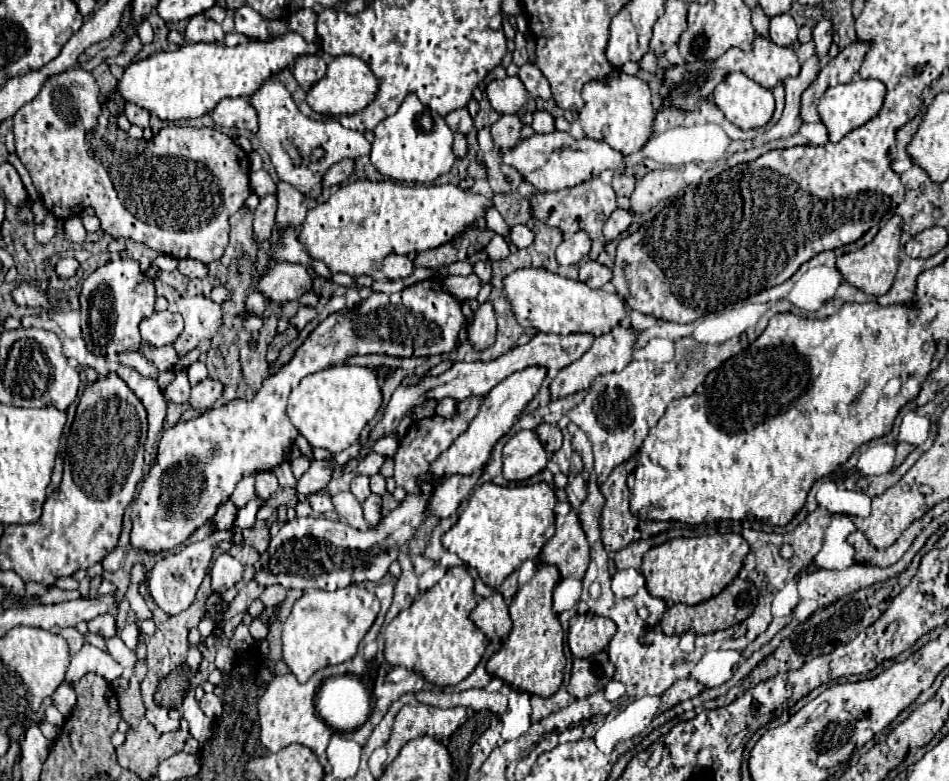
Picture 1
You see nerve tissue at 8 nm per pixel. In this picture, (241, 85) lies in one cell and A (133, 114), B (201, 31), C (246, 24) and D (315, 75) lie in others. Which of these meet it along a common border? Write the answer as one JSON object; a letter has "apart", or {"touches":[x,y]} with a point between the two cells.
{"A":{"touches":[139,105]},"B":{"touches":[204,42]},"C":{"touches":[259,40]},"D":{"touches":[303,57]}}

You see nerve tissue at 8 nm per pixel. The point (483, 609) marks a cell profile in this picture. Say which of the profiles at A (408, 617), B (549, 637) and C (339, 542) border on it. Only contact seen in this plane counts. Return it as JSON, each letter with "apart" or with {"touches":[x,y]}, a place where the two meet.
{"A":{"touches":[475,624]},"B":{"touches":[510,620]},"C":"apart"}

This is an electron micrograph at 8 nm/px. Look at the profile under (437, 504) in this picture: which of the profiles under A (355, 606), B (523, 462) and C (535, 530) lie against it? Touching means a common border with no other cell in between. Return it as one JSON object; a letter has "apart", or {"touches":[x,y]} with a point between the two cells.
{"A":"apart","B":"apart","C":{"touches":[469,495]}}

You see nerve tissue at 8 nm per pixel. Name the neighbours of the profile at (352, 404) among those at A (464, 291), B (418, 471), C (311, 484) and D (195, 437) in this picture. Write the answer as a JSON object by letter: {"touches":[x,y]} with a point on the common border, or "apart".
{"A":"apart","B":"apart","C":{"touches":[346,447]},"D":{"touches":[297,386]}}

